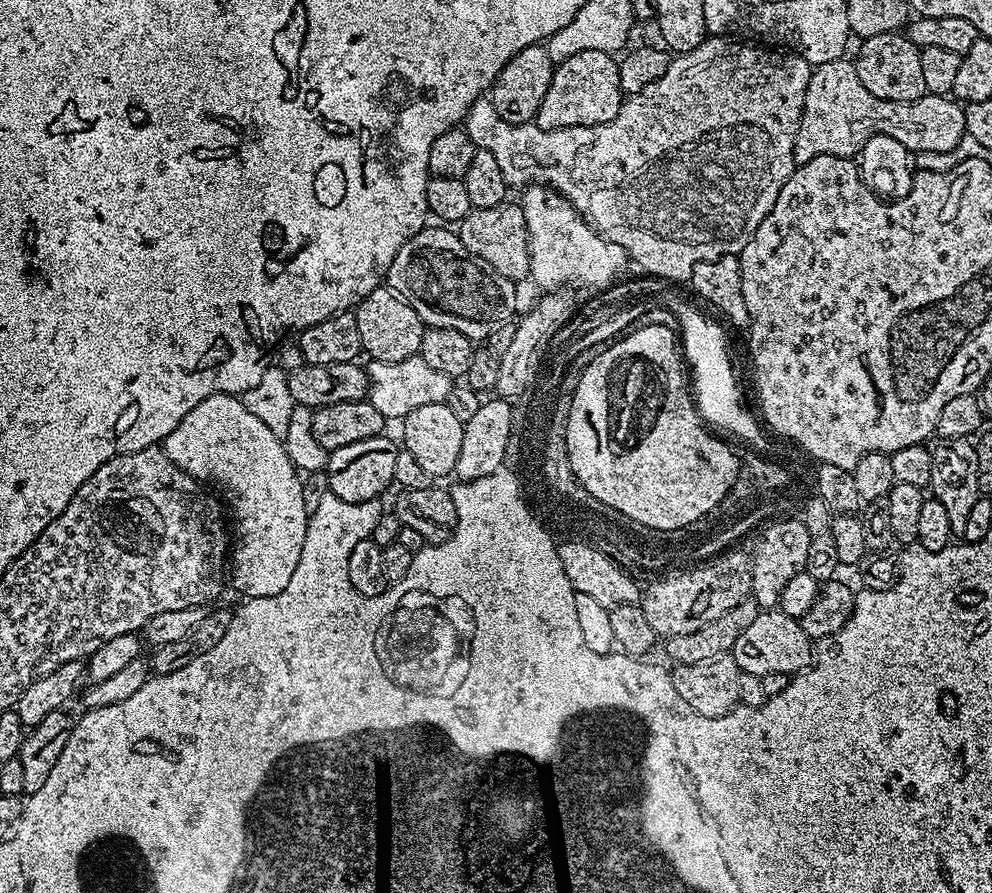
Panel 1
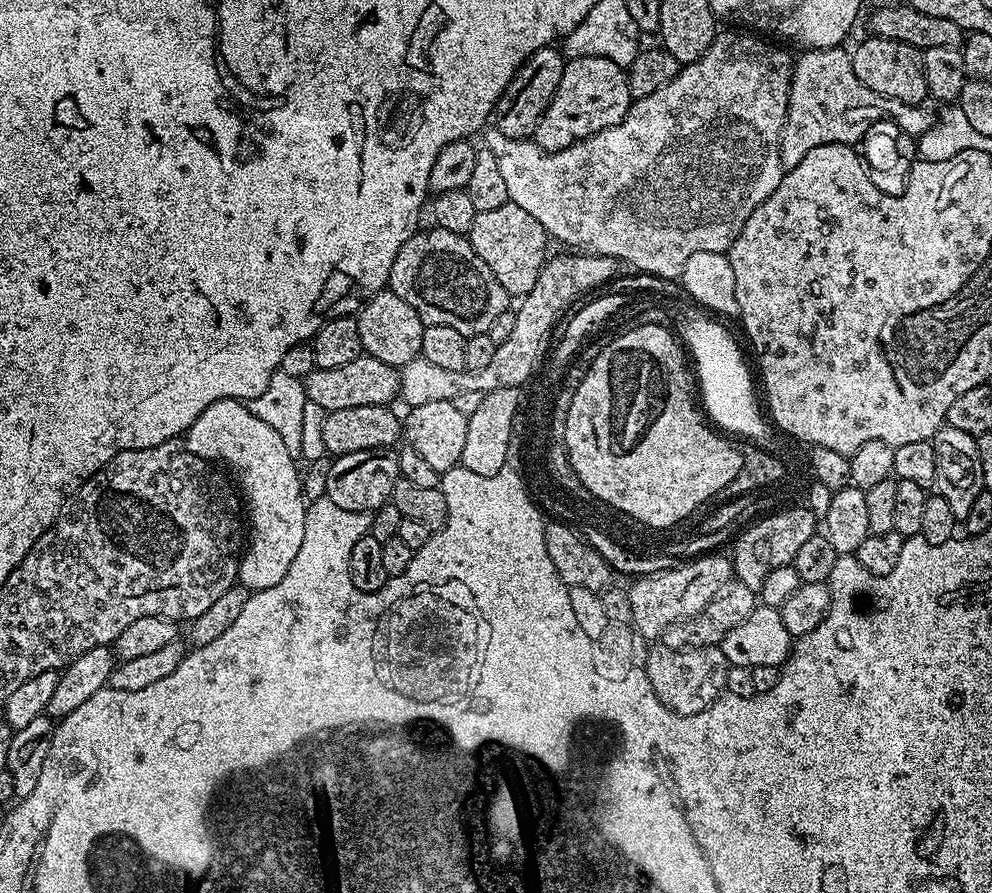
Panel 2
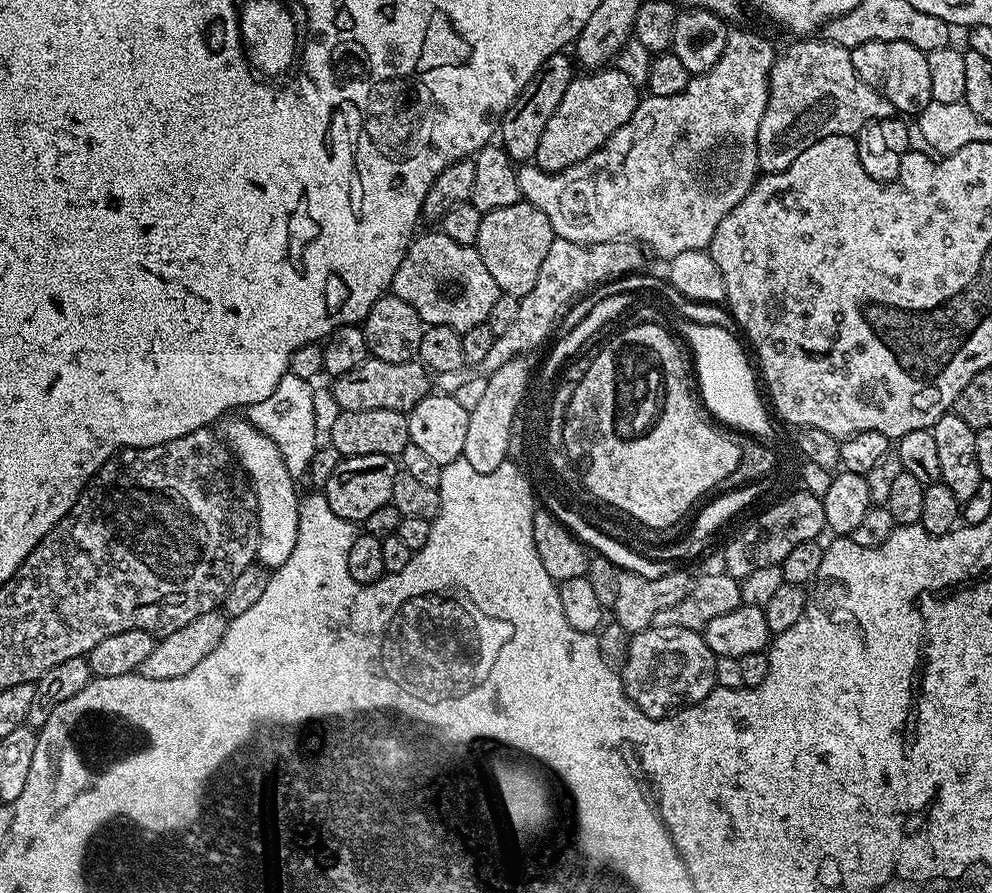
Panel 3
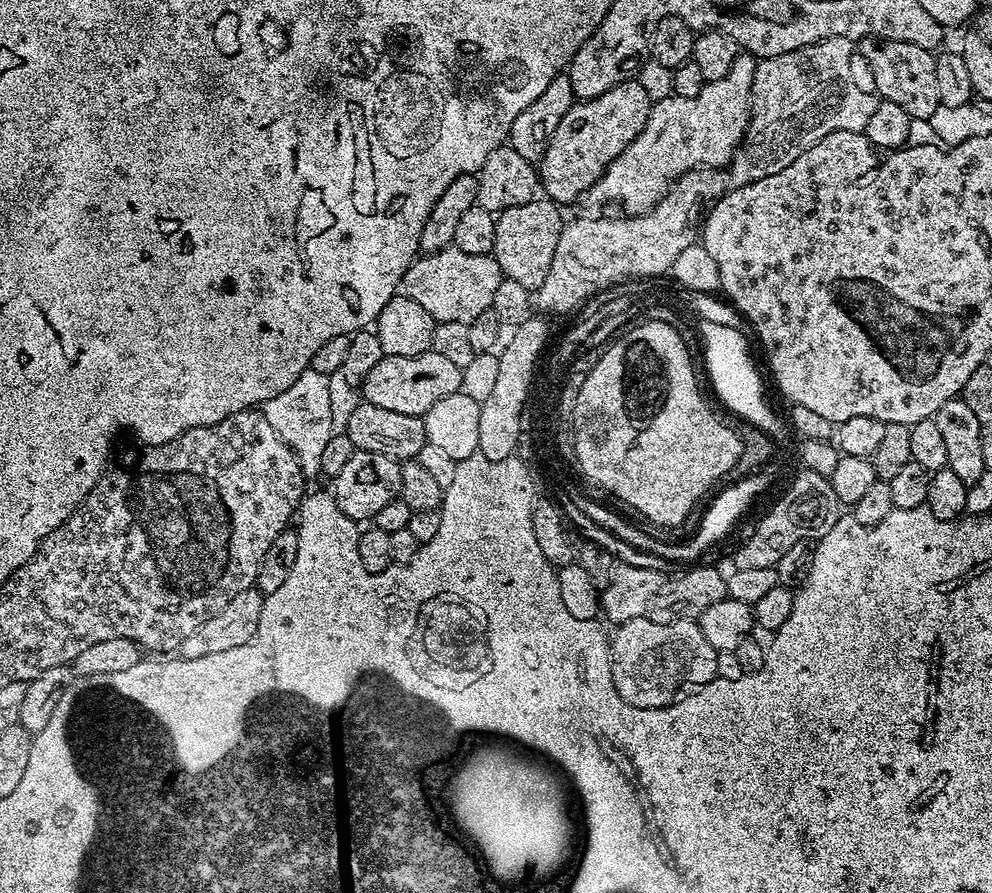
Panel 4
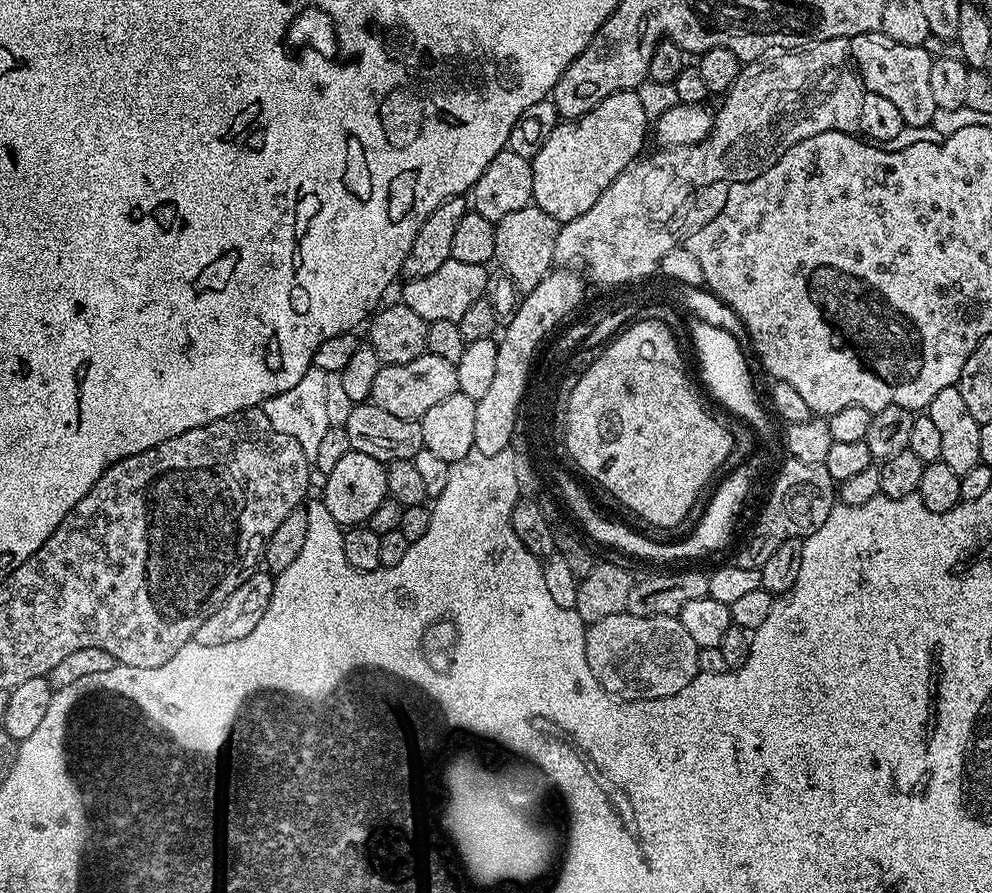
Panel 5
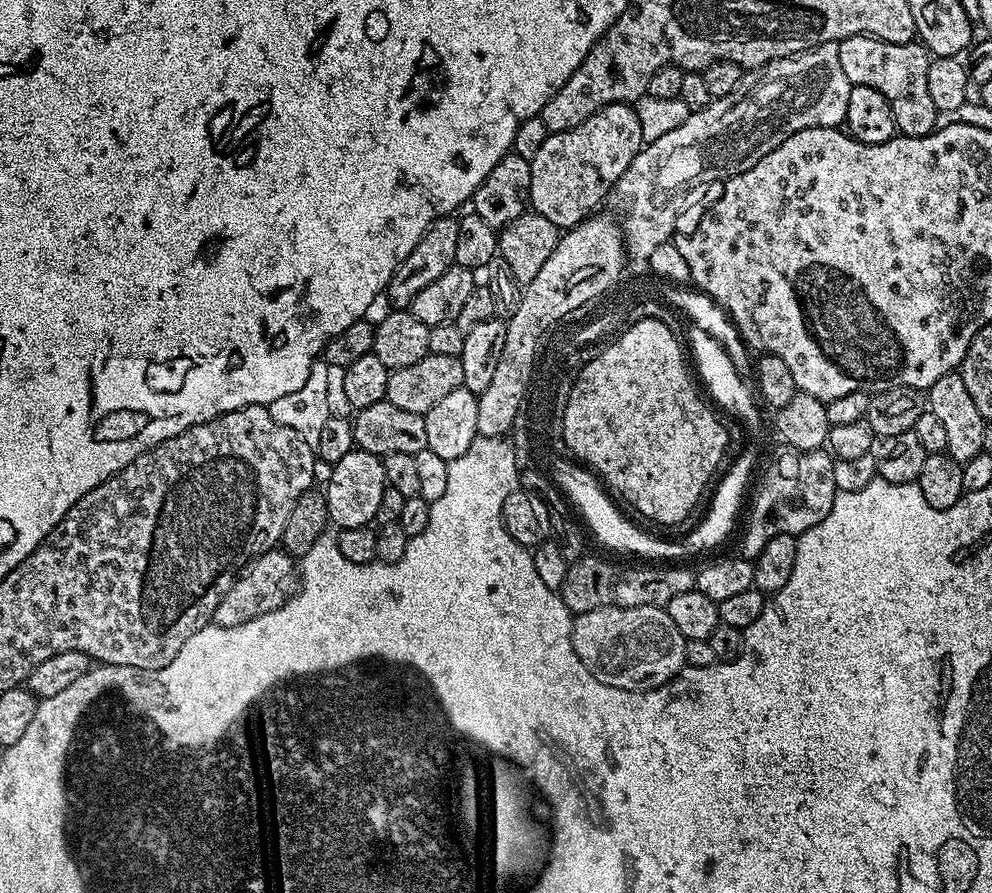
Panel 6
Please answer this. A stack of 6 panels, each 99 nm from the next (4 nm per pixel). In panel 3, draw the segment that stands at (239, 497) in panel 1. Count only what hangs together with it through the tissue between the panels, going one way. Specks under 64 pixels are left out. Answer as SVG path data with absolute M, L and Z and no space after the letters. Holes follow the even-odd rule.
M247 418L223 421L222 439L228 451L248 471L252 479L252 488L256 491L254 511L256 523L260 530L260 541L256 547L256 560L269 570L283 569L286 558L294 554L294 542L298 542L298 506L300 496L296 492L297 481L286 470L282 454L266 434L262 434Z

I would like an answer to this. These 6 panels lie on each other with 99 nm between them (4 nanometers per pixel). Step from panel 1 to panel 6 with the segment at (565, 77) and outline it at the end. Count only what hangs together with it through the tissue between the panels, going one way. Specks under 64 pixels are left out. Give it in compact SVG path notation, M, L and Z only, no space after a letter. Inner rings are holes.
M631 103L611 104L570 130L551 133L546 142L542 142L542 150L538 150L538 154L534 154L530 162L531 207L538 214L542 214L542 218L550 218L556 228L573 228L599 209L596 207L610 196L622 174L630 166L630 162L634 162L634 158L640 155L644 145L642 122L638 122L638 114Z

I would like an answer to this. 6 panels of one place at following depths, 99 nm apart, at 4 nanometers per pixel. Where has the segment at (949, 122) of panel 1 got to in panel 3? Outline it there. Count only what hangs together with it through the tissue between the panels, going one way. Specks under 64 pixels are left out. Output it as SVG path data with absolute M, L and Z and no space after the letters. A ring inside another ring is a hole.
M800 38L789 46L785 52L777 55L776 63L768 79L768 105L762 116L762 126L758 128L758 162L765 173L781 172L802 154L814 142L831 136L852 136L859 133L865 124L888 122L897 115L896 107L881 92L876 92L869 84L863 84L854 70L852 53L849 49L838 46L832 40L823 38Z

